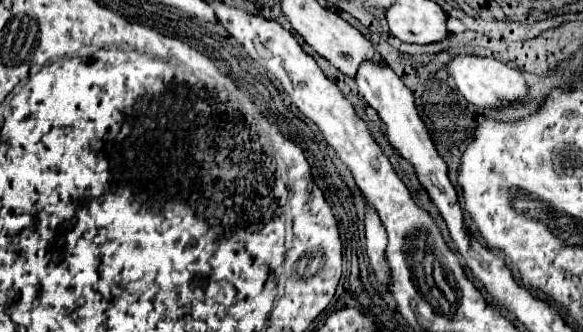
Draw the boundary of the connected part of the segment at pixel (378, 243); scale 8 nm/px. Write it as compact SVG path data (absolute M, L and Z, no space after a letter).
M366 207L366 241L368 241L368 257L370 265L376 273L376 279L388 285L388 267L384 261L384 249L386 249L386 231L374 213L374 209Z

